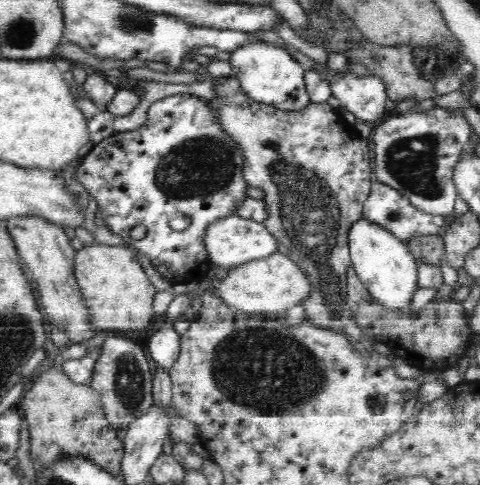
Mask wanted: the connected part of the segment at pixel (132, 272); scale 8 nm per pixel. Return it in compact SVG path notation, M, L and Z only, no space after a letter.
M110 244L86 245L75 256L75 272L82 294L94 312L97 330L140 330L154 318L156 288L132 248Z

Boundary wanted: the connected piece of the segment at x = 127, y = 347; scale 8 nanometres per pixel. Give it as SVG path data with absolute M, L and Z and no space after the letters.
M109 336L100 340L101 354L94 369L91 387L98 391L103 411L113 431L128 430L154 404L152 372L144 348L124 336Z

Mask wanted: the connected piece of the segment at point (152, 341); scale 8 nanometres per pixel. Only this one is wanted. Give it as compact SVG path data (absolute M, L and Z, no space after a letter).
M164 323L148 341L148 352L152 360L165 368L170 369L181 349L182 335L175 329L173 324Z

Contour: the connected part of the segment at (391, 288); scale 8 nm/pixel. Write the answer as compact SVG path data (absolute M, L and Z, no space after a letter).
M362 220L350 232L350 256L352 268L362 281L366 291L388 312L404 312L410 309L419 284L419 262L408 244L385 232L382 228Z

